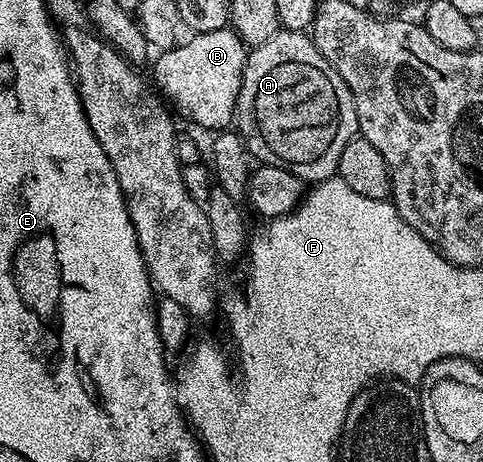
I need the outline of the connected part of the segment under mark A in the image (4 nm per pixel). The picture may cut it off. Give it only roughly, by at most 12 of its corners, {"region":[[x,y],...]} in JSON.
{"region":[[308,33],[248,51],[235,126],[260,165],[334,177],[355,100]]}

